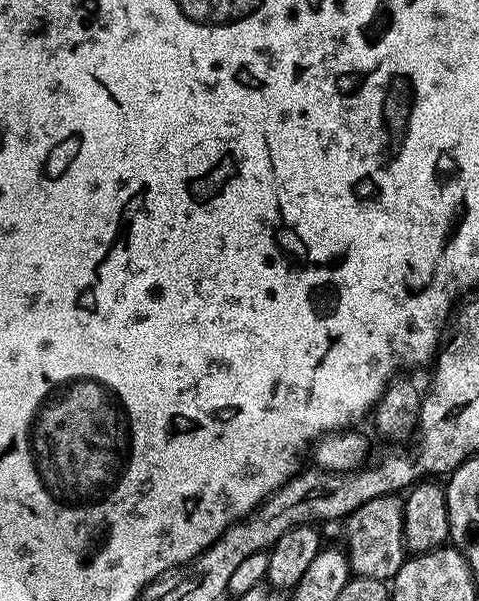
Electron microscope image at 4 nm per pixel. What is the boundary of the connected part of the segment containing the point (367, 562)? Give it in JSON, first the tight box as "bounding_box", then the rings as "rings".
{"bounding_box":[347,495,405,582],"rings":[[[398,495],[378,496],[365,502],[350,516],[347,524],[347,563],[357,576],[377,578],[384,582],[395,579],[397,570],[401,570],[405,559],[403,542],[403,500]]]}

